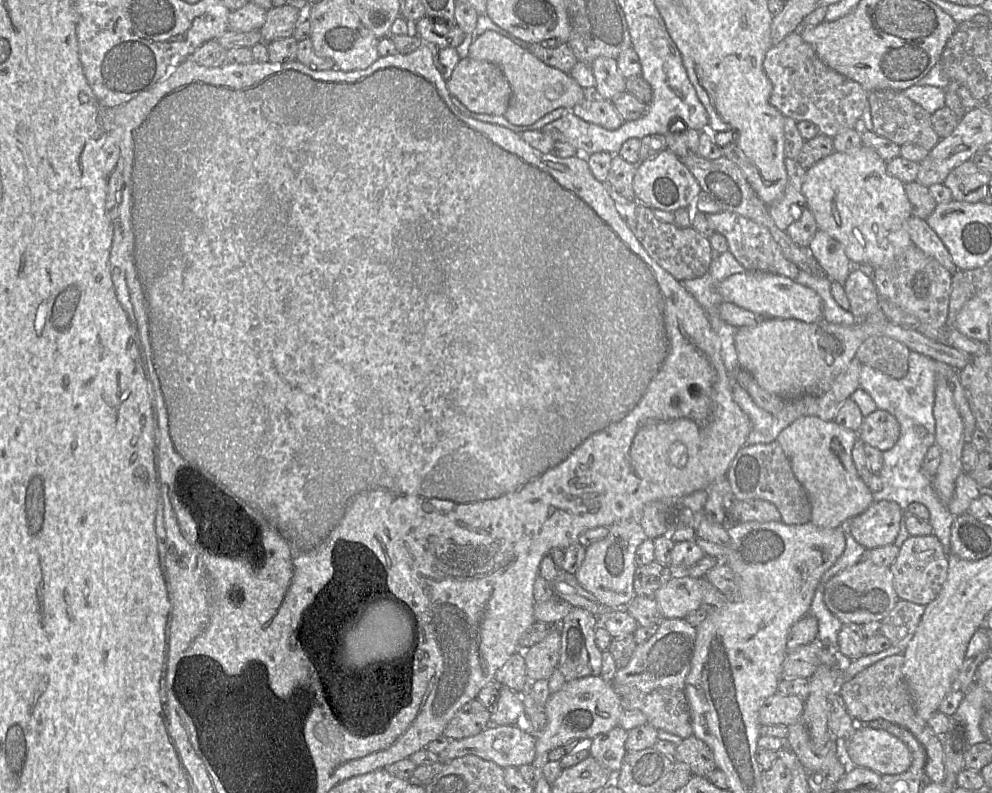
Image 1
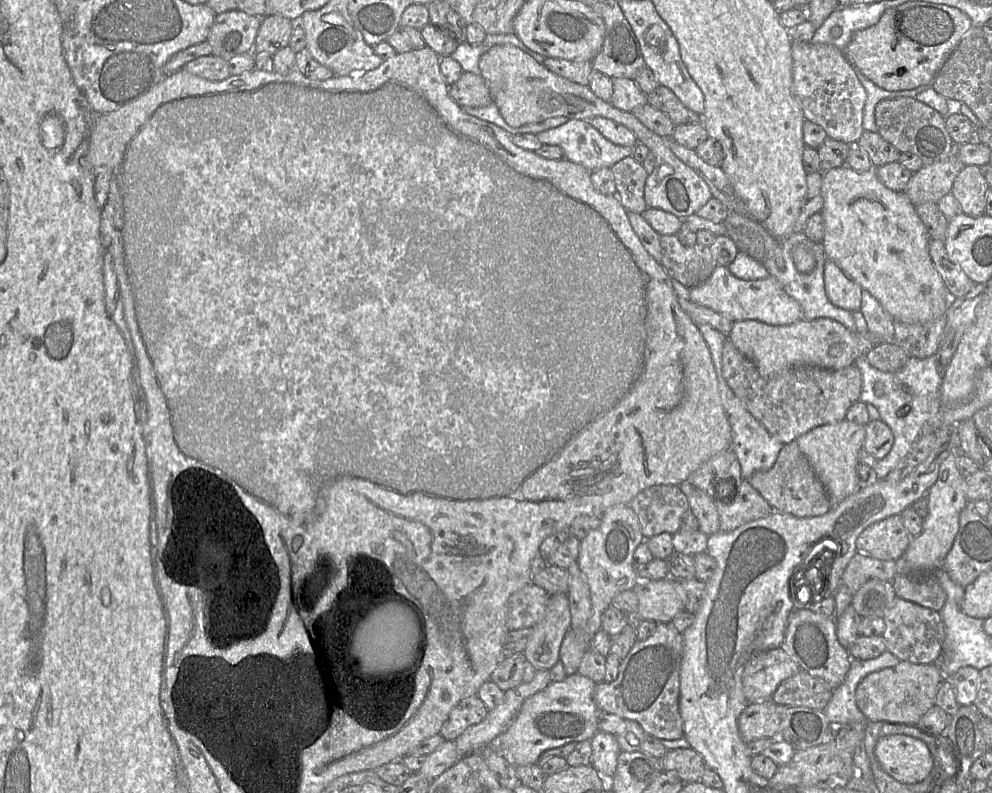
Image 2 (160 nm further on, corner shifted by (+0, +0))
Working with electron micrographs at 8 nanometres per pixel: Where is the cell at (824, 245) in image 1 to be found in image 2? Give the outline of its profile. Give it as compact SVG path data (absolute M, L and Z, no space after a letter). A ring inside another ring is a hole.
M828 258L824 264L824 284L833 305L850 312L860 311L862 288Z

